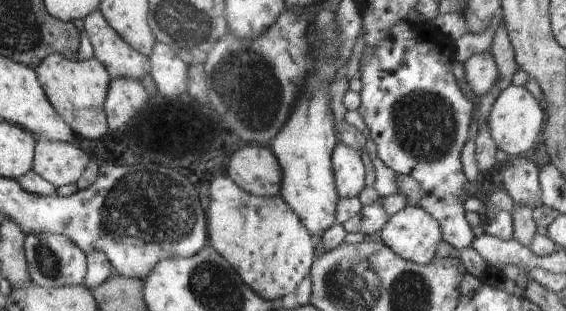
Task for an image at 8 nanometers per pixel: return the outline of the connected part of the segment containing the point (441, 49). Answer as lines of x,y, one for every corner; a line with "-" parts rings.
406,20
397,21
377,47
369,47
361,56
358,76
363,87
357,111
375,142
379,159
397,174
413,177
421,185
423,193
419,206
439,223
442,239
462,252
475,240
472,228
465,219
464,203
469,189
461,162
463,147
470,139
469,128
475,103
463,95
454,76
454,47
453,41
432,24
413,25

